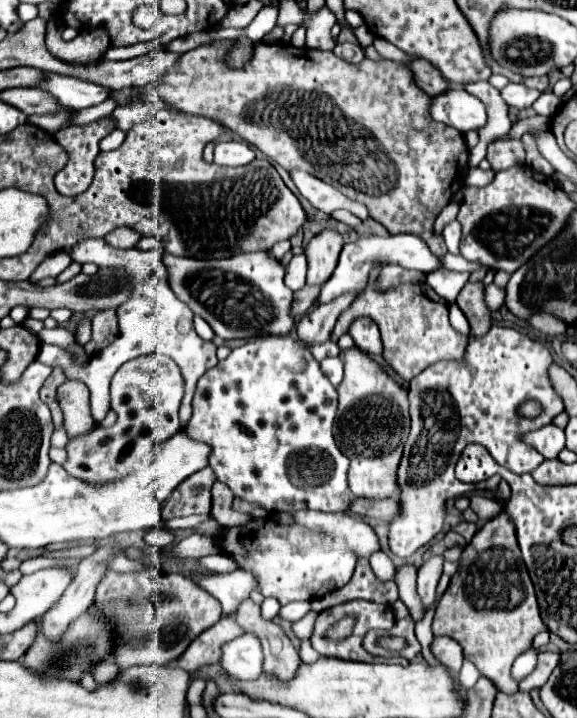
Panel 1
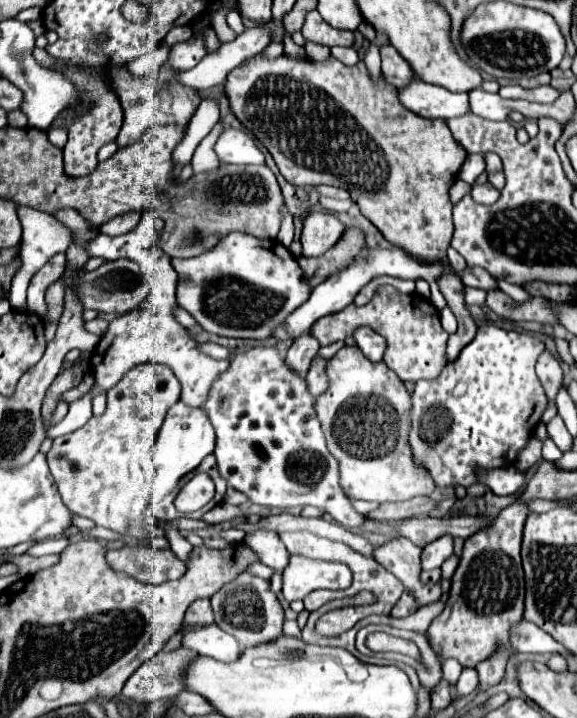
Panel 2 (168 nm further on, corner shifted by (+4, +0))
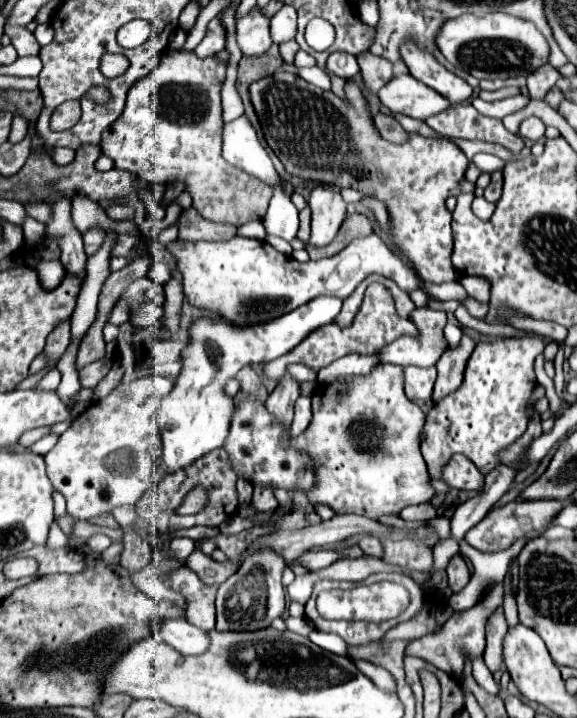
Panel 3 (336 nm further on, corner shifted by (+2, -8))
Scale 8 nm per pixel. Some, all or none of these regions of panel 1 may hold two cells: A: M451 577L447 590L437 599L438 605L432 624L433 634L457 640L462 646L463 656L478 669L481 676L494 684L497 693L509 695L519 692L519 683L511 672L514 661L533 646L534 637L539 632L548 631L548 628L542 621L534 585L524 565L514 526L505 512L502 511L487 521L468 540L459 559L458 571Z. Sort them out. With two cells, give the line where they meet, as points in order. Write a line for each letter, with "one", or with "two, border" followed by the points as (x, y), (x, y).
A: one

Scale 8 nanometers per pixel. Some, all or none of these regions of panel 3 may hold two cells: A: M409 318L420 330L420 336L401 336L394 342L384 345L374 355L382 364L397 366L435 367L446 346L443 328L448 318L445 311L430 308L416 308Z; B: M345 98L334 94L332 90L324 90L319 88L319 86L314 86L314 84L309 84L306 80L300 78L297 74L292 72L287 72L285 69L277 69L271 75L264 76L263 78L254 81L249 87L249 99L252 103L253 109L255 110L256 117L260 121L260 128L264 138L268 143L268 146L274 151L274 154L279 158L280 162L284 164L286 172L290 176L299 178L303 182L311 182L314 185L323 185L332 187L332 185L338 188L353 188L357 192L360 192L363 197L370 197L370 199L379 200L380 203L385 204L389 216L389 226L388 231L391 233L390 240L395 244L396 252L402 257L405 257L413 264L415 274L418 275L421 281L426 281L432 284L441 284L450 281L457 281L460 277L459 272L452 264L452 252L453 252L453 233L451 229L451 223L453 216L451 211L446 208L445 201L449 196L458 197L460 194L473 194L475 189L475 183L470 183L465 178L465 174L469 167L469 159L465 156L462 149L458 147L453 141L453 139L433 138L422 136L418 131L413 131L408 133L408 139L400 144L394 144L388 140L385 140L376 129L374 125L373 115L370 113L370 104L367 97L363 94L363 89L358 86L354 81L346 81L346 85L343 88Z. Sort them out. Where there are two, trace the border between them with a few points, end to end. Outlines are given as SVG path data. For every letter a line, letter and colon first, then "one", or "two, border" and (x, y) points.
A: one
B: one

